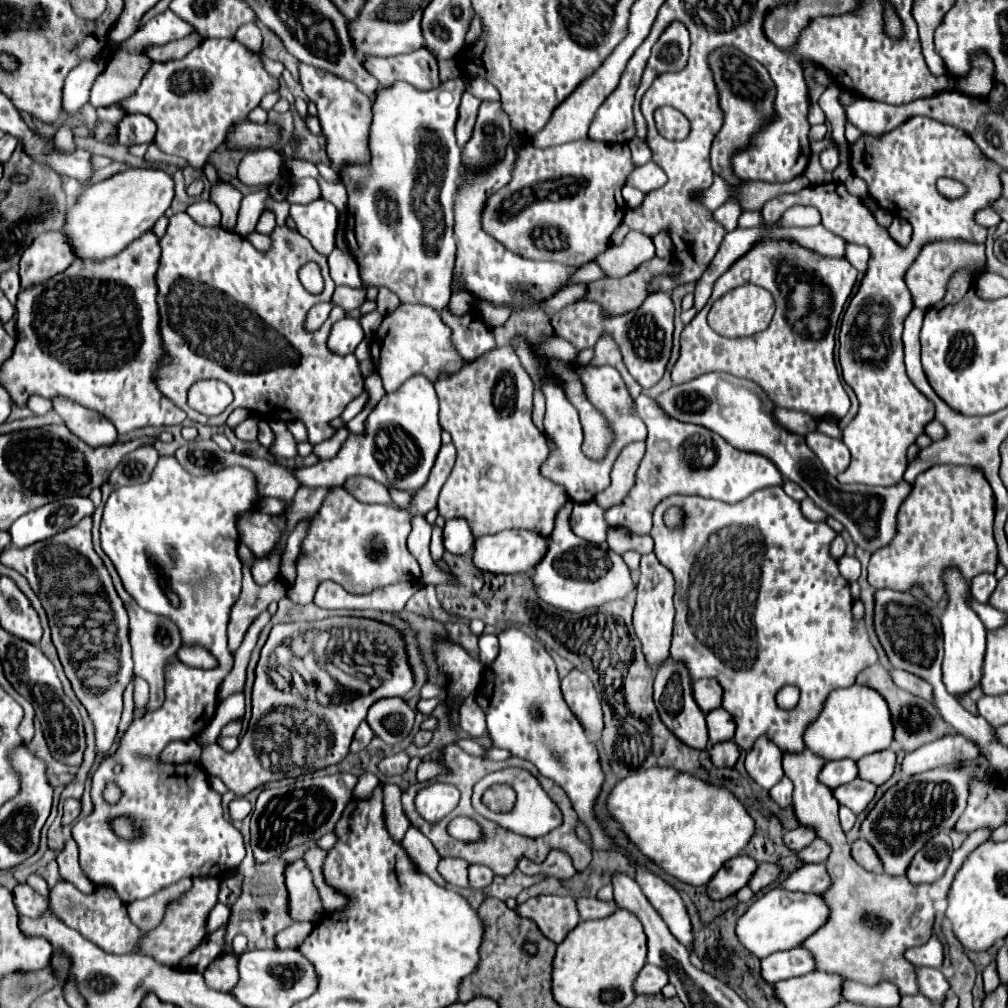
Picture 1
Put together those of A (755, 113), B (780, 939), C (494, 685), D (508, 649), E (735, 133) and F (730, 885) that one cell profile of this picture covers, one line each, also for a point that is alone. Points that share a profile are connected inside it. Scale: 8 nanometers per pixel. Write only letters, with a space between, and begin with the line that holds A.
A E
B
C D
F

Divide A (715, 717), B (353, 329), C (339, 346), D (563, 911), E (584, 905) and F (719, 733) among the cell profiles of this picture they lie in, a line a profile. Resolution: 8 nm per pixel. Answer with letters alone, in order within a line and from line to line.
A F
B C
D
E

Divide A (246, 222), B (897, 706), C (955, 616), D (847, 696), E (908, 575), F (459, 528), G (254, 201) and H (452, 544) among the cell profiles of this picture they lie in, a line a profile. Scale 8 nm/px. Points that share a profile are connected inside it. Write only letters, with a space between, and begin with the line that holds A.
A G
B
C
D
E
F H

